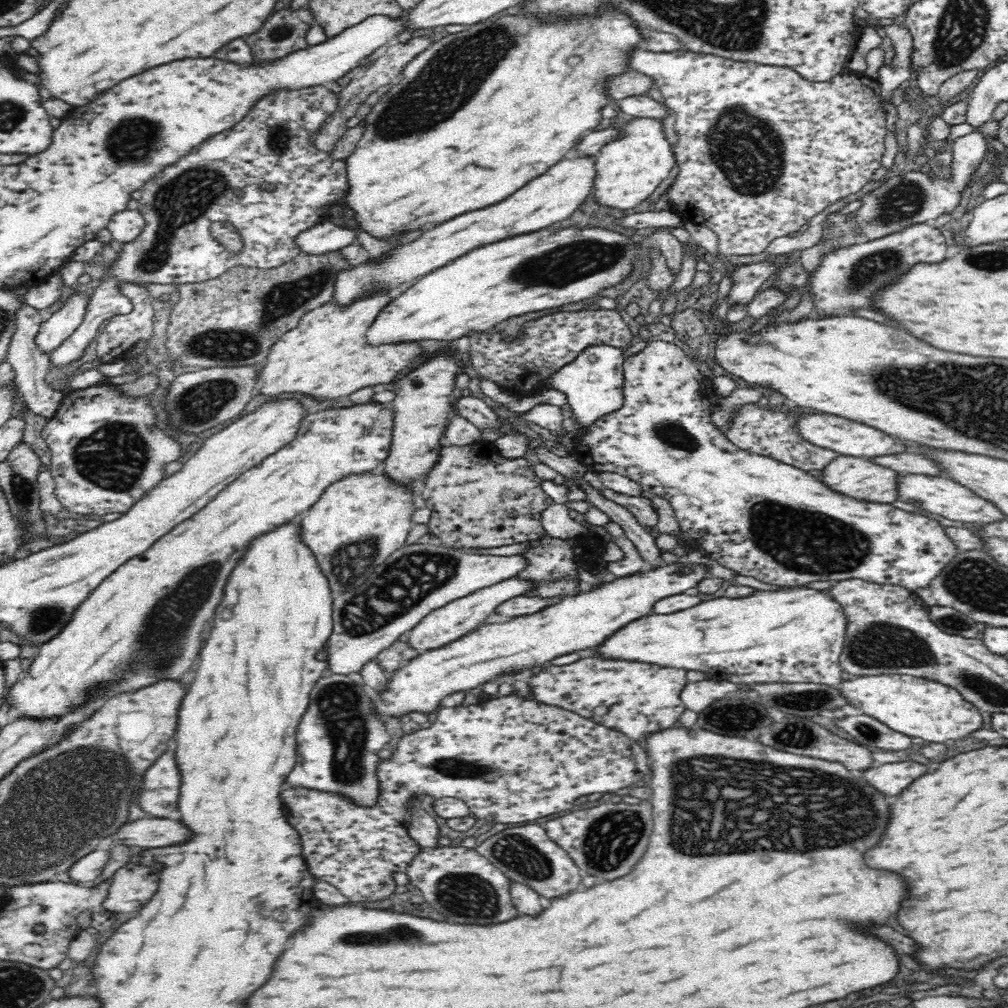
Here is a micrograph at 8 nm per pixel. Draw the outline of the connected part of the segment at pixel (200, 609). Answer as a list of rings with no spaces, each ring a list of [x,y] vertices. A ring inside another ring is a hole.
[[[375,402],[361,405],[353,404],[342,408],[328,407],[327,409],[306,416],[303,423],[300,424],[299,435],[290,444],[287,444],[286,447],[276,452],[276,454],[272,454],[272,456],[268,456],[268,458],[262,460],[258,466],[251,468],[248,472],[244,472],[242,476],[239,476],[238,479],[232,481],[232,484],[221,490],[218,495],[195,515],[192,515],[188,520],[184,520],[183,523],[177,524],[166,535],[161,536],[150,549],[139,556],[129,559],[125,564],[118,567],[113,574],[110,574],[99,587],[96,587],[88,595],[88,598],[74,610],[68,624],[65,624],[64,628],[61,628],[60,632],[56,633],[50,640],[39,645],[30,669],[19,678],[16,684],[12,684],[8,688],[8,692],[5,692],[6,700],[8,700],[6,704],[14,712],[18,712],[18,719],[32,720],[33,722],[36,720],[61,720],[64,716],[68,716],[68,714],[75,712],[78,708],[88,707],[89,704],[96,702],[96,700],[106,700],[106,698],[111,699],[124,693],[136,692],[146,688],[146,686],[158,684],[162,680],[180,682],[192,670],[194,660],[198,658],[198,652],[202,648],[204,632],[208,630],[208,622],[214,616],[216,604],[222,598],[222,588],[224,588],[224,584],[228,580],[228,574],[236,566],[236,560],[240,560],[240,556],[242,556],[246,544],[249,544],[249,540],[280,526],[286,521],[299,518],[322,496],[322,493],[333,482],[340,480],[343,476],[350,473],[363,473],[364,471],[376,468],[389,455],[393,437],[393,426],[393,410],[389,405]]]

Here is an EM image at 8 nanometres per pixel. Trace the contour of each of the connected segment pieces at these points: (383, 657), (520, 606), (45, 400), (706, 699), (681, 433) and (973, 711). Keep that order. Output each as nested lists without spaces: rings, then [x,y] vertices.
[[[404,634],[391,647],[380,652],[375,661],[386,675],[392,676],[404,667],[404,664],[410,663],[411,660],[418,658],[421,654],[419,649],[412,647],[409,634]]]
[[[542,595],[515,596],[502,602],[496,610],[496,616],[500,619],[509,619],[537,614],[550,606],[553,606],[562,596],[548,597]]]
[[[24,301],[24,307],[19,310],[18,326],[16,326],[16,332],[14,332],[13,340],[8,348],[6,360],[15,371],[14,380],[18,383],[18,390],[23,395],[24,404],[28,405],[32,412],[44,416],[48,421],[55,415],[66,391],[52,390],[44,380],[52,367],[52,361],[50,361],[52,355],[50,355],[50,351],[44,351],[36,343],[42,323],[38,309],[28,306]]]
[[[710,680],[708,682],[688,682],[682,688],[680,698],[682,698],[686,709],[699,713],[712,700],[718,700],[728,693],[736,693],[742,690],[751,693],[750,685],[736,685],[729,681],[723,681],[722,683],[717,681],[710,682]]]
[[[654,340],[648,342],[638,354],[627,356],[624,360],[624,406],[598,422],[592,424],[587,430],[576,430],[578,445],[574,446],[572,455],[578,459],[586,468],[595,473],[617,472],[627,476],[642,485],[643,490],[652,492],[666,498],[671,504],[674,514],[682,529],[691,538],[691,543],[712,559],[716,559],[723,567],[735,570],[736,573],[752,577],[760,582],[774,586],[806,586],[810,582],[837,582],[851,579],[866,580],[876,584],[890,584],[901,586],[915,591],[917,588],[928,586],[940,572],[959,554],[956,542],[948,538],[946,530],[940,522],[930,518],[924,512],[906,512],[892,504],[880,504],[880,501],[866,502],[866,500],[848,496],[828,487],[816,473],[806,472],[784,461],[774,460],[769,456],[754,454],[739,449],[726,435],[711,423],[709,414],[711,408],[717,403],[718,395],[712,392],[710,380],[702,374],[693,359],[693,350],[674,344],[666,344],[664,341]]]
[[[904,673],[873,674],[843,680],[840,689],[850,699],[850,705],[864,709],[864,713],[884,721],[896,732],[918,736],[928,742],[944,742],[948,738],[960,740],[980,730],[984,724],[981,710],[964,699],[960,691],[923,677],[904,676]]]

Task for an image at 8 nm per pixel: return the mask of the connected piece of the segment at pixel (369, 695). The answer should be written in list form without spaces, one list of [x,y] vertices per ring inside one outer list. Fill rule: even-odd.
[[[333,673],[324,676],[314,686],[310,706],[302,716],[298,730],[296,730],[296,764],[294,770],[288,774],[286,781],[292,788],[307,788],[308,790],[336,794],[349,800],[352,804],[362,808],[376,808],[380,804],[380,752],[390,748],[392,734],[389,726],[378,718],[375,701],[378,693],[364,684],[356,684],[348,675]]]

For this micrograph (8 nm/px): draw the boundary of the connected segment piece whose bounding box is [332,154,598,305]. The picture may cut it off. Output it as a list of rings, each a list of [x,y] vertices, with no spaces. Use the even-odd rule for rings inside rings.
[[[598,154],[576,155],[572,156],[572,160],[568,160],[568,157],[563,158],[544,176],[532,180],[530,184],[526,184],[524,188],[520,188],[518,192],[508,196],[508,200],[502,200],[488,208],[482,208],[476,212],[466,212],[452,220],[446,220],[438,228],[424,231],[414,242],[396,248],[395,252],[387,255],[379,264],[361,263],[340,273],[336,280],[335,300],[332,302],[348,305],[366,293],[375,291],[376,288],[407,287],[418,278],[460,258],[475,248],[490,244],[490,242],[498,242],[506,236],[540,230],[554,222],[562,222],[562,220],[570,218],[584,200],[590,196],[596,176],[597,156]]]

